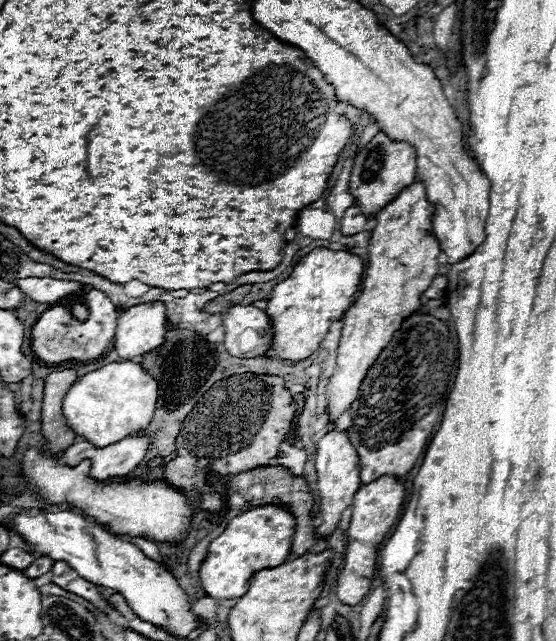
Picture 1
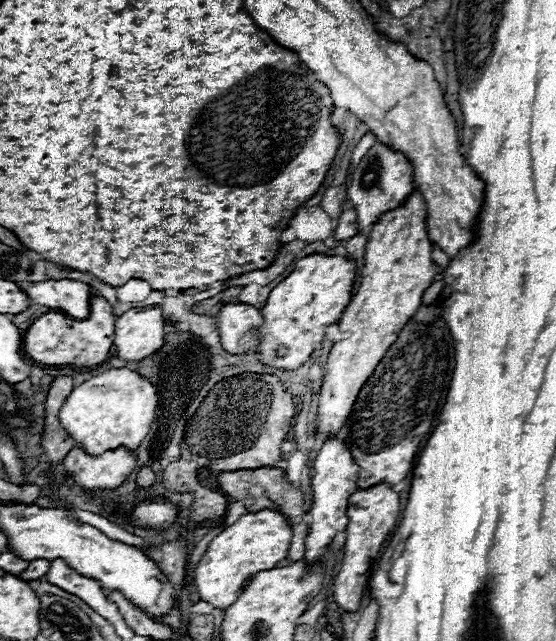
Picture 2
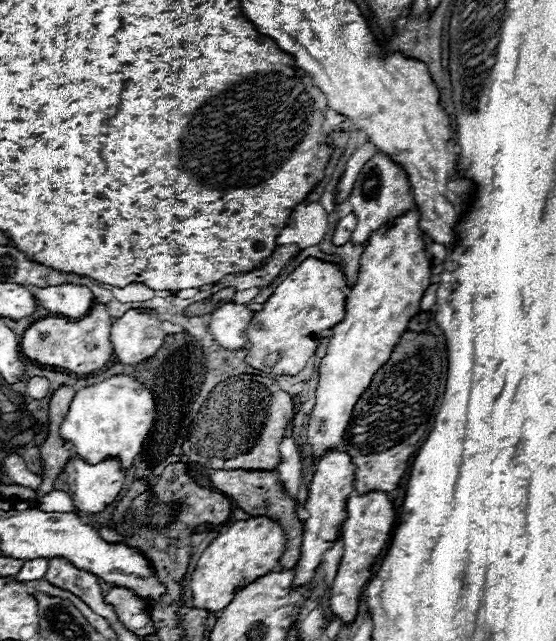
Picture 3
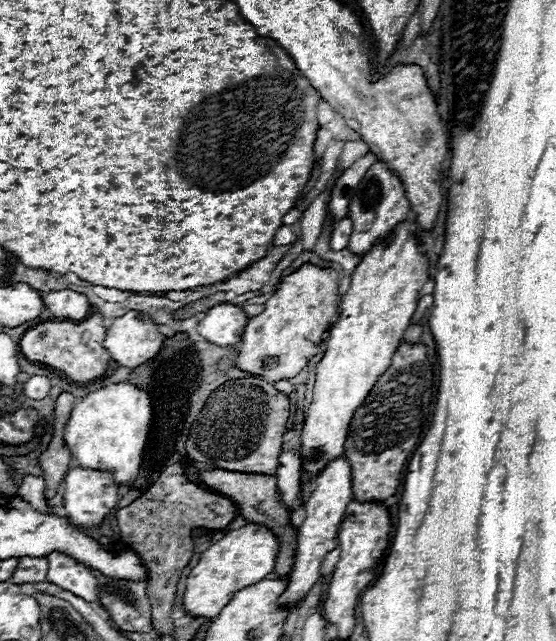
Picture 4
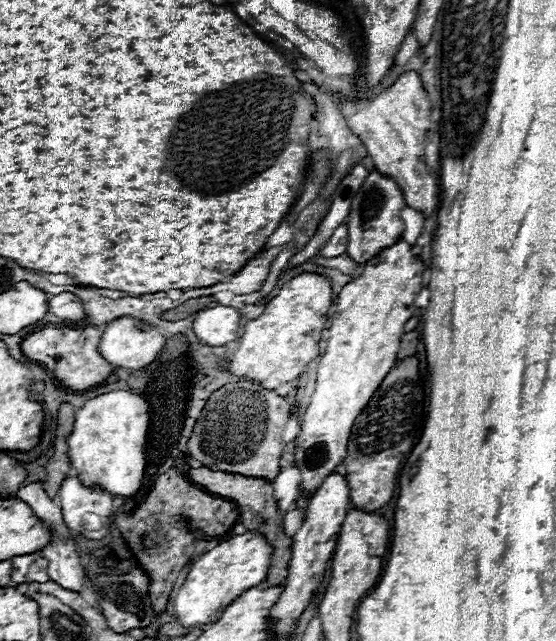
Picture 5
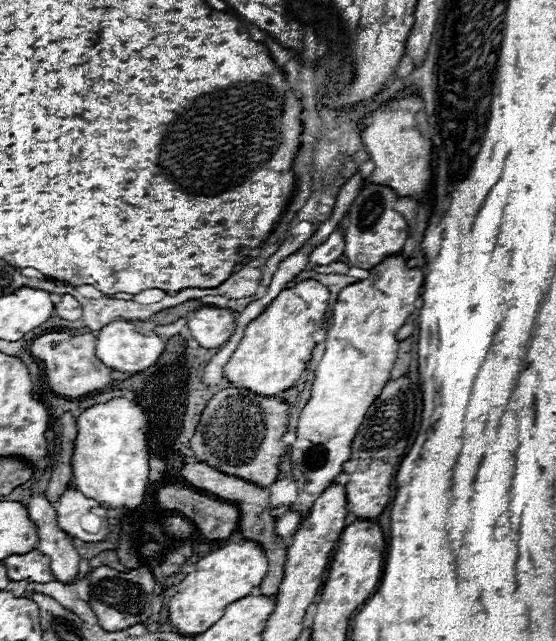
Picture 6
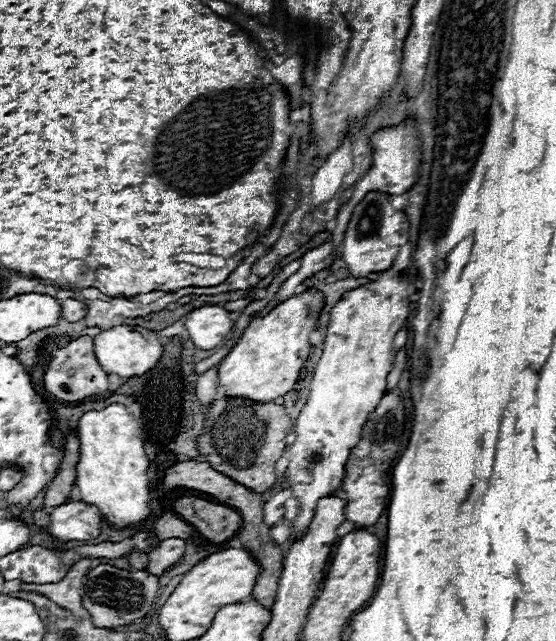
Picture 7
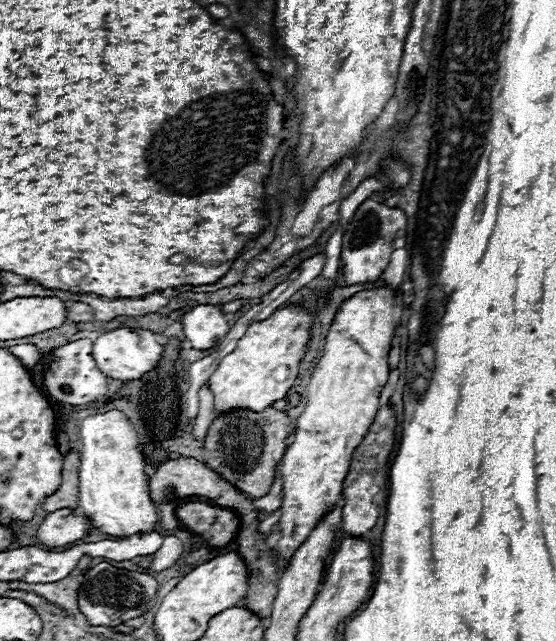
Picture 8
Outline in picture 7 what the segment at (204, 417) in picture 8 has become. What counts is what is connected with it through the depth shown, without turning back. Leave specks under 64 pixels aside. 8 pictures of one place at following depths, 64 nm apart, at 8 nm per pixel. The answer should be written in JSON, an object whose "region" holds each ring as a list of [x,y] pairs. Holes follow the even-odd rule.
{"region":[[[218,366],[208,370],[204,376],[198,378],[198,384],[196,384],[196,398],[198,398],[198,404],[208,408],[214,404],[214,400],[218,398],[216,394],[216,372],[218,372]]]}

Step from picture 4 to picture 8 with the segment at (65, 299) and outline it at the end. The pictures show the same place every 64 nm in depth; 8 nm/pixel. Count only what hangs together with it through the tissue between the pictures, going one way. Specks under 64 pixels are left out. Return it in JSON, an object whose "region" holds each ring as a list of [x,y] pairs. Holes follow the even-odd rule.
{"region":[[[68,302],[68,320],[72,322],[92,322],[94,310],[82,302]]]}

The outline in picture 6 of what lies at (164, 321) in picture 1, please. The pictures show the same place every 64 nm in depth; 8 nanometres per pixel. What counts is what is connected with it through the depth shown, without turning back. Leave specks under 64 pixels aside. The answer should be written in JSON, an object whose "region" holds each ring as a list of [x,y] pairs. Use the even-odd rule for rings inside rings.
{"region":[[[112,322],[96,338],[96,356],[112,370],[138,374],[156,364],[164,342],[154,332],[138,332],[130,322]]]}

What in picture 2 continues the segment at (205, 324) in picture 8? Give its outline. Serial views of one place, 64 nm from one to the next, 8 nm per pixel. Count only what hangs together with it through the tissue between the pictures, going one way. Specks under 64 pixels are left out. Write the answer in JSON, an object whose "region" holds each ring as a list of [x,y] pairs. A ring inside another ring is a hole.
{"region":[[[226,304],[216,316],[216,330],[220,334],[220,344],[230,354],[254,352],[258,342],[252,334],[254,328],[262,326],[260,310],[250,304]]]}

